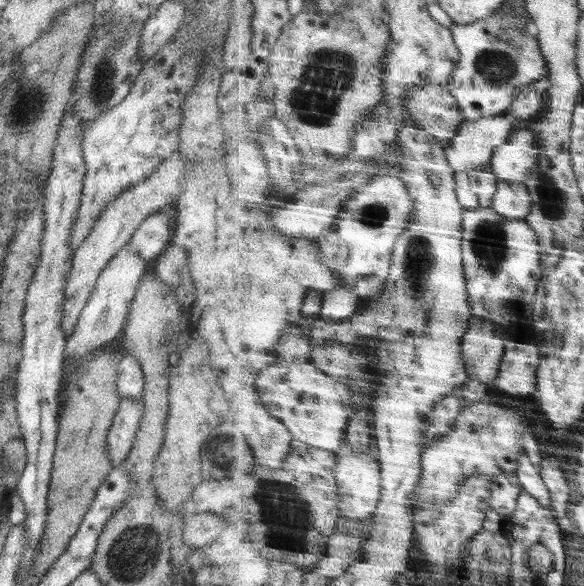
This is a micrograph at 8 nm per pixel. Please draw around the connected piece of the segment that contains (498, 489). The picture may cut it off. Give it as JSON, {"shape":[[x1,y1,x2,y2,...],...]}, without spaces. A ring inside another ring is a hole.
{"shape":[[502,475,494,477,491,485,492,508,503,516,511,517,519,507,520,495,524,487,518,475]]}

